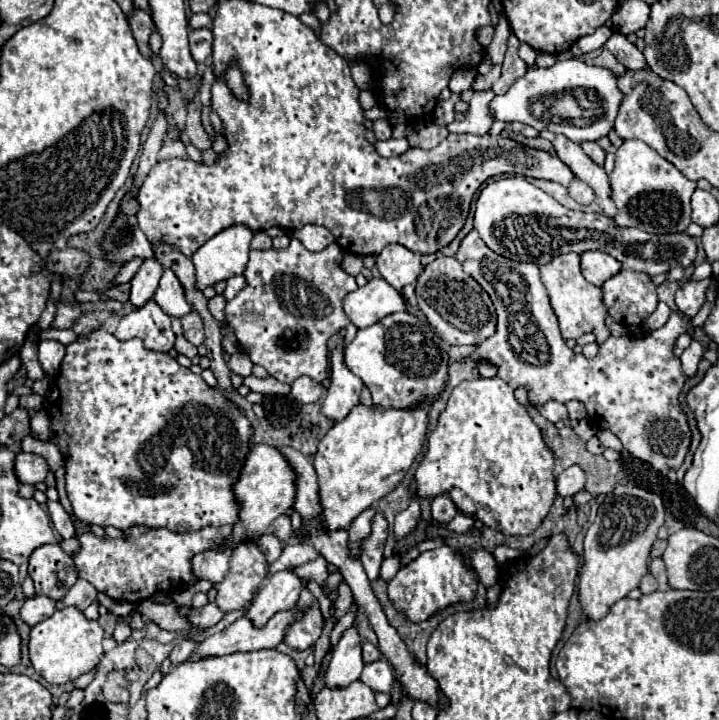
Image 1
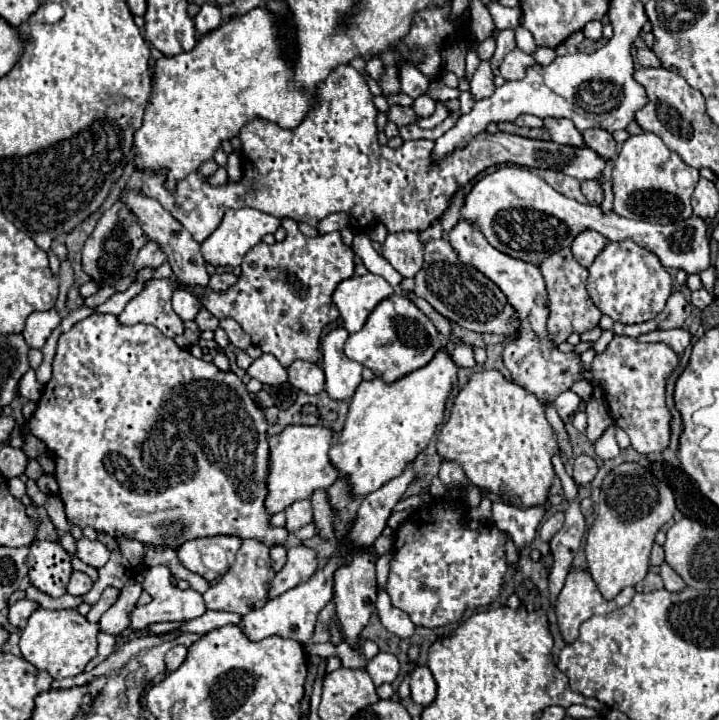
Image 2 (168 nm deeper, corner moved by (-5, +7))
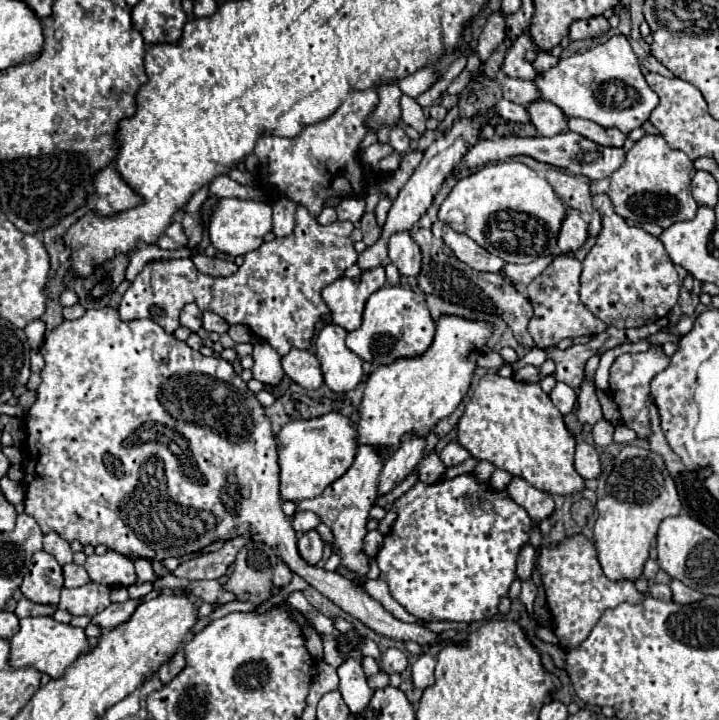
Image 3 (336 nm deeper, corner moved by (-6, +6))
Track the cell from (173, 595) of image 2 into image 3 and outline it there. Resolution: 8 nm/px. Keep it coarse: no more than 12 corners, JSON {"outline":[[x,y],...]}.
{"outline":[[126,600],[110,604],[90,624],[104,632],[126,622],[140,602]]}

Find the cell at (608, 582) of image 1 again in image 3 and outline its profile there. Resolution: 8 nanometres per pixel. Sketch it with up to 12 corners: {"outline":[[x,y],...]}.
{"outline":[[626,444],[598,478],[610,580],[642,576],[680,498],[662,456]]}

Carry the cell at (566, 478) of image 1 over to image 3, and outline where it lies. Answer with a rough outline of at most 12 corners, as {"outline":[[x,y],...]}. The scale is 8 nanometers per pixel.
{"outline":[[576,444],[574,468],[582,478],[602,472],[592,444]]}

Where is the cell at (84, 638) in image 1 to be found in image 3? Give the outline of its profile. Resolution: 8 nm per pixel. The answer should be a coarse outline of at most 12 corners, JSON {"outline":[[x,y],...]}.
{"outline":[[22,618],[10,666],[50,678],[90,650],[82,628]]}

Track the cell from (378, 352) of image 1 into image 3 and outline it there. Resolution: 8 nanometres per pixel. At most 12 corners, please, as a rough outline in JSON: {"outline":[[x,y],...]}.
{"outline":[[370,294],[346,346],[372,366],[422,354],[436,322],[420,294]]}

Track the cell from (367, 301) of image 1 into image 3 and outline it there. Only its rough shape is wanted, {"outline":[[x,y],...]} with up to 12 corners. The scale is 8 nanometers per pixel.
{"outline":[[384,266],[322,290],[334,324],[356,330],[366,298],[386,284]]}

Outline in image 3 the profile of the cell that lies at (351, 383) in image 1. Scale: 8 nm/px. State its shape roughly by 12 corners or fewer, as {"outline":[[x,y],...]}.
{"outline":[[326,324],[316,338],[324,382],[352,390],[362,360],[346,348],[346,330]]}

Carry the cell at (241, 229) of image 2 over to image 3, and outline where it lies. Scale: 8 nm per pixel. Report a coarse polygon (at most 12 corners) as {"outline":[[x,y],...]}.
{"outline":[[220,198],[210,242],[244,256],[272,230],[270,204]]}

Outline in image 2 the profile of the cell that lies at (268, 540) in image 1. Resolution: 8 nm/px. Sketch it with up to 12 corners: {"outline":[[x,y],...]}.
{"outline":[[283,545],[271,547],[273,571],[285,565],[287,549]]}

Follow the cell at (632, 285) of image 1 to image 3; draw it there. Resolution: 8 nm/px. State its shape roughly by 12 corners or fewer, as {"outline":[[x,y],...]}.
{"outline":[[606,194],[580,300],[616,328],[658,322],[682,286],[660,238]]}

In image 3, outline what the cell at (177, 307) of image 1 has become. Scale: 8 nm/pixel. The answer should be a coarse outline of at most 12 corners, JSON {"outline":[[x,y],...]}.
{"outline":[[186,304],[180,312],[180,326],[198,332],[202,310]]}

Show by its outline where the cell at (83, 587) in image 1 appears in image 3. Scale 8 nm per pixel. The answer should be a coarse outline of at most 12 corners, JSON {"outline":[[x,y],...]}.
{"outline":[[64,564],[64,586],[78,588],[90,582],[84,566]]}

